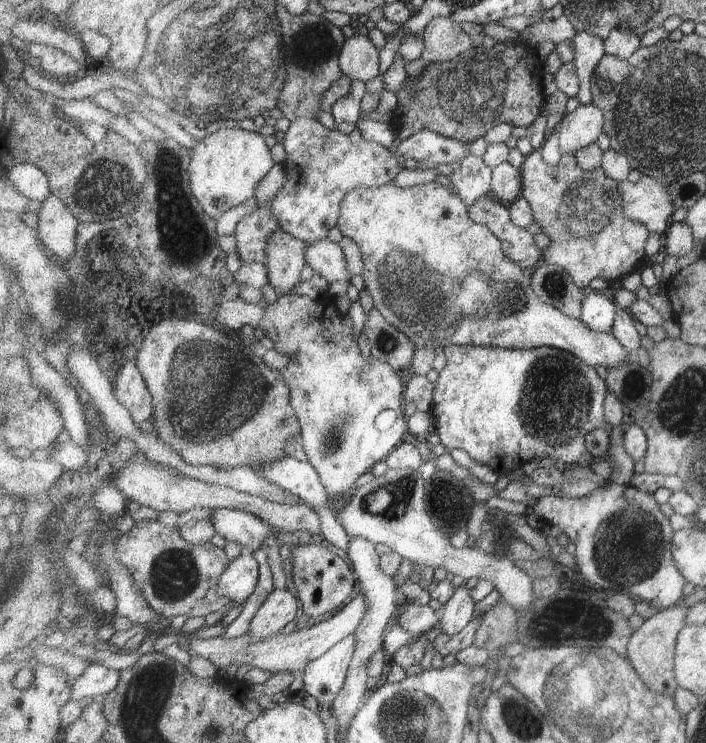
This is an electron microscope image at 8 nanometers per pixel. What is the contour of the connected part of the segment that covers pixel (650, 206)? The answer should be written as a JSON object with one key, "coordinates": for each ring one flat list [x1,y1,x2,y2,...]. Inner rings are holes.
{"coordinates":[[643,175,636,183,622,181,623,212,628,219,645,224,652,233,665,233,676,209,669,188,656,177]]}

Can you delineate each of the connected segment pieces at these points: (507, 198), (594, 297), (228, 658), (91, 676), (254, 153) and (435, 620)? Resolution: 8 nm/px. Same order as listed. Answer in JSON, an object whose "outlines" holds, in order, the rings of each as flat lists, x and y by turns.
{"outlines":[[[509,161,496,166,492,176,493,196,504,204,511,204,522,196,522,169]],[[588,290,584,297,584,310,580,319,589,328,602,333,612,333,617,313,621,308,609,290]],[[359,593,357,598,348,603,340,612,335,614,329,621,321,622,309,629,304,629,291,635,276,635,265,640,254,640,250,634,237,639,227,640,223,636,209,639,188,638,187,652,190,656,203,656,213,662,219,669,226,669,228,663,237,662,246,664,250,668,259,669,278,674,291,672,299,674,307,669,307,666,326,654,333,646,342,642,345,638,353,635,366,618,369,609,368,599,364,593]],[[93,663,87,673,74,682,72,698,105,698,120,684,121,671]],[[236,126,209,131,207,135,194,142,190,182,193,194,201,202,203,210,211,218,219,218,228,210,243,203,251,205,259,182,271,172,275,159,261,134]],[[419,601,405,604,398,624,412,634,423,636,440,625,441,614,442,610,433,610]]]}

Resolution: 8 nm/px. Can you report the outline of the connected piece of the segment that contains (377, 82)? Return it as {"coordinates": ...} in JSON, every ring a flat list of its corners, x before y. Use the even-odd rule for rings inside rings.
{"coordinates":[[367,33,346,38,339,60,345,76,366,82,369,93,381,94,385,90,383,74,379,70,379,50]]}

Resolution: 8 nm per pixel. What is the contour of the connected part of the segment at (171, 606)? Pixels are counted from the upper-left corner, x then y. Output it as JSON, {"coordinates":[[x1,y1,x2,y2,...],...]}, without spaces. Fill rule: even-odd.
{"coordinates":[[137,521,131,530,122,534,116,541,116,548,117,558,132,571,131,575,141,588,150,608,161,617,172,619,183,615,191,620,191,618,204,618,211,612,220,612,225,615,235,606,233,601,218,594,221,576,231,563,229,563,225,550,217,548,209,541,206,544,193,545,184,540,175,526,164,526,158,521]]}

